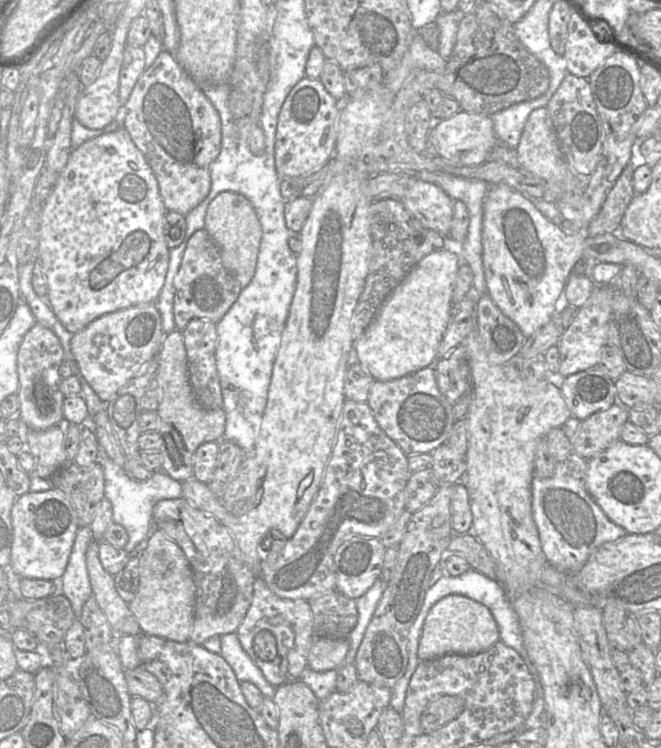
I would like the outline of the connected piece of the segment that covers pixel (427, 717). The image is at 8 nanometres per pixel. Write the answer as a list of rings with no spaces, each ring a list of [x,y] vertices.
[[[444,695],[430,702],[421,715],[420,724],[425,732],[433,731],[456,719],[464,709],[458,696]]]

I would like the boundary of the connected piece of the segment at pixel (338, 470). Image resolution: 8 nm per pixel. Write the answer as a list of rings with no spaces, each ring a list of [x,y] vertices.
[[[345,399],[335,443],[319,490],[282,550],[269,549],[270,555],[261,561],[260,577],[274,594],[284,599],[308,601],[323,595],[321,593],[337,591],[334,555],[338,547],[355,535],[380,538],[394,525],[406,510],[405,488],[410,474],[408,455],[380,428],[367,402]]]

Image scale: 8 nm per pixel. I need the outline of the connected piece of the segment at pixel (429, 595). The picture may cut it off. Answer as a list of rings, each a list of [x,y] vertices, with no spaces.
[[[470,568],[469,570],[467,570],[466,572],[462,573],[461,575],[458,576],[451,576],[451,575],[444,575],[442,576],[436,583],[434,583],[426,592],[425,594],[425,598],[424,598],[424,602],[422,604],[422,607],[415,619],[415,621],[413,622],[413,624],[410,627],[409,630],[409,635],[408,635],[408,664],[407,664],[407,668],[406,671],[404,673],[404,675],[396,682],[396,684],[394,685],[394,687],[391,689],[391,700],[390,700],[390,706],[399,714],[401,714],[401,712],[403,711],[404,708],[404,703],[405,703],[405,698],[406,698],[406,694],[407,694],[407,689],[411,680],[411,677],[413,675],[413,673],[415,672],[418,663],[420,662],[420,659],[418,657],[418,646],[419,646],[419,641],[421,638],[421,634],[422,634],[422,627],[424,624],[424,620],[429,612],[429,610],[433,607],[433,605],[438,602],[440,599],[442,599],[443,597],[449,595],[449,594],[459,594],[459,595],[464,595],[474,601],[477,601],[479,603],[481,602],[485,602],[489,608],[491,608],[492,610],[492,615],[497,623],[498,626],[498,630],[499,630],[499,638],[500,640],[505,643],[507,646],[513,648],[523,659],[523,661],[525,662],[530,674],[532,675],[534,681],[535,681],[535,687],[536,687],[536,682],[540,682],[540,677],[539,674],[534,666],[534,664],[532,663],[532,661],[530,660],[527,651],[525,649],[524,646],[524,641],[523,641],[523,635],[522,635],[522,629],[521,629],[521,625],[519,622],[519,618],[515,612],[515,610],[512,607],[511,601],[507,595],[507,592],[505,591],[505,589],[501,586],[501,584],[499,582],[497,582],[496,580],[492,580],[490,578],[488,578],[487,576],[485,576],[484,574],[480,573],[479,571]]]

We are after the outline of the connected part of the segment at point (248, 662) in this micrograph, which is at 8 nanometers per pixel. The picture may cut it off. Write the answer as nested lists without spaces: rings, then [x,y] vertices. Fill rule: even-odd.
[[[236,633],[222,635],[220,655],[230,665],[240,682],[255,684],[263,696],[273,698],[275,689],[264,677],[261,670],[255,665],[249,655],[242,648]]]

